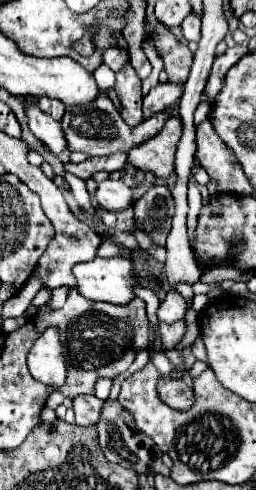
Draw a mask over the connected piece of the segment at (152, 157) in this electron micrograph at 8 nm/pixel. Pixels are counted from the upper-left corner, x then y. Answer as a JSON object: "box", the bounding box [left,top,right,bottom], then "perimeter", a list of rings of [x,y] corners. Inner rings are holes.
{"box":[128,116,182,180],"perimeter":[[[172,116],[160,134],[146,140],[136,150],[130,150],[128,162],[144,172],[152,172],[158,178],[168,180],[174,174],[174,154],[180,136],[182,122],[178,122],[178,116]]]}

